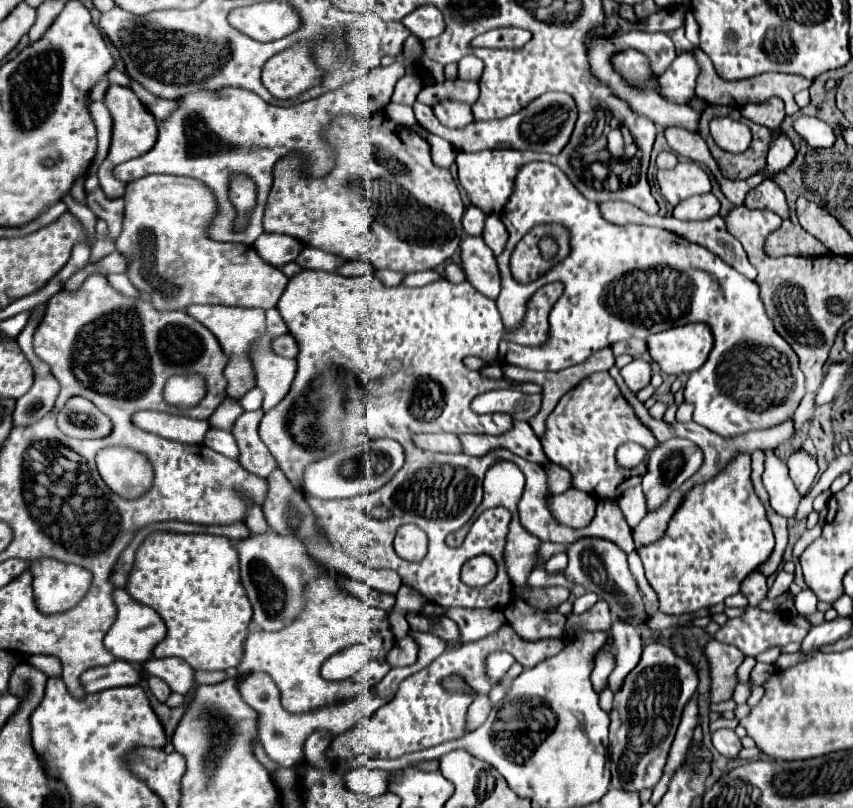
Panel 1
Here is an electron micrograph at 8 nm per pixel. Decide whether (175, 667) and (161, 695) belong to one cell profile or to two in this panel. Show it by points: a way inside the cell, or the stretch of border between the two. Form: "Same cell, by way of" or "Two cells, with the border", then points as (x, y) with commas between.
Two cells, with the border (147, 676), (156, 676), (157, 678), (161, 678), (161, 680), (164, 680), (169, 685), (169, 688), (171, 688), (172, 692)

